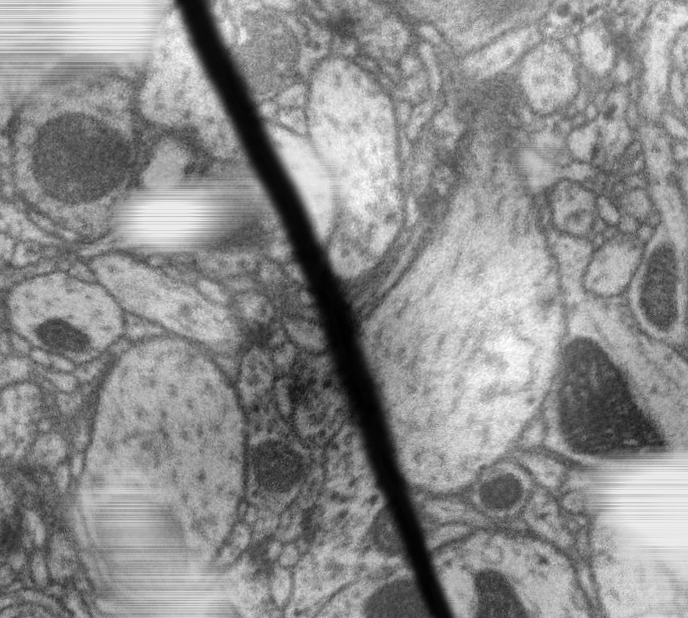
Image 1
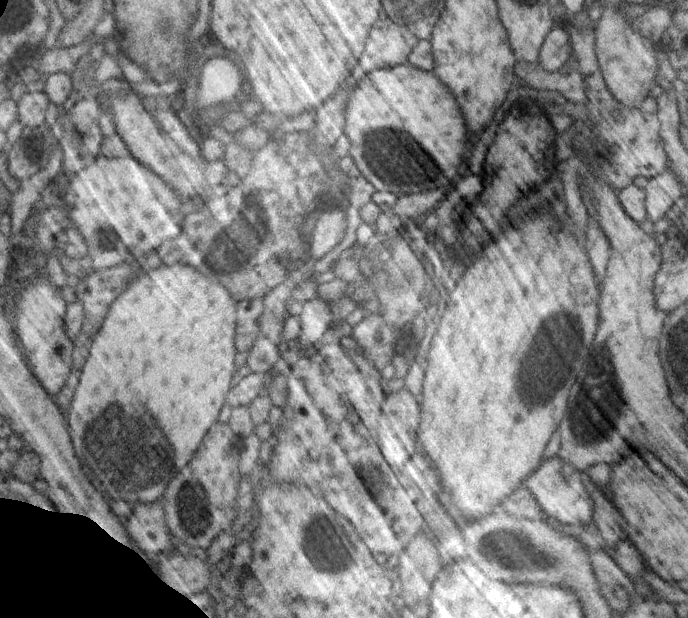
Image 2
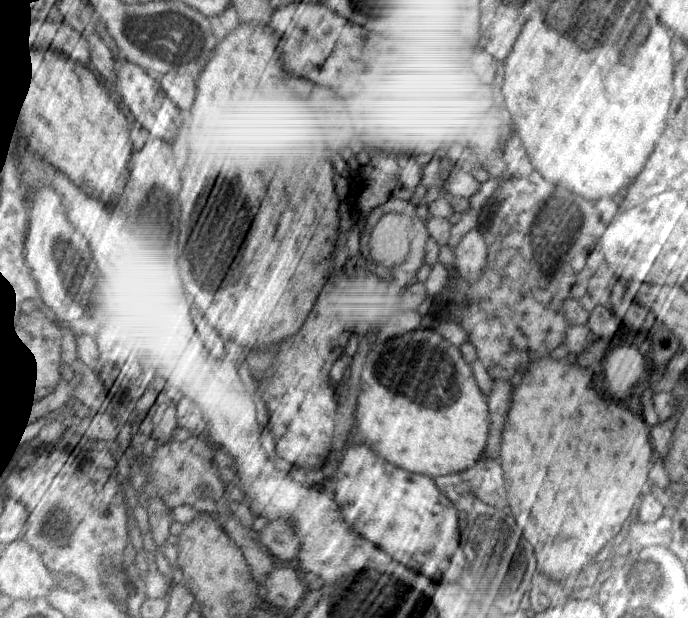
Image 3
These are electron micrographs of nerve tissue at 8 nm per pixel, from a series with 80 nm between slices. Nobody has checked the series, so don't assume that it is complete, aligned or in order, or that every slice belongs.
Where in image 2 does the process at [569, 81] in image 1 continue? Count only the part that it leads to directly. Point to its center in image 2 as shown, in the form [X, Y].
[627, 62]

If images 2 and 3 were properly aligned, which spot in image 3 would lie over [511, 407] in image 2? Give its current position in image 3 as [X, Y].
[235, 190]

